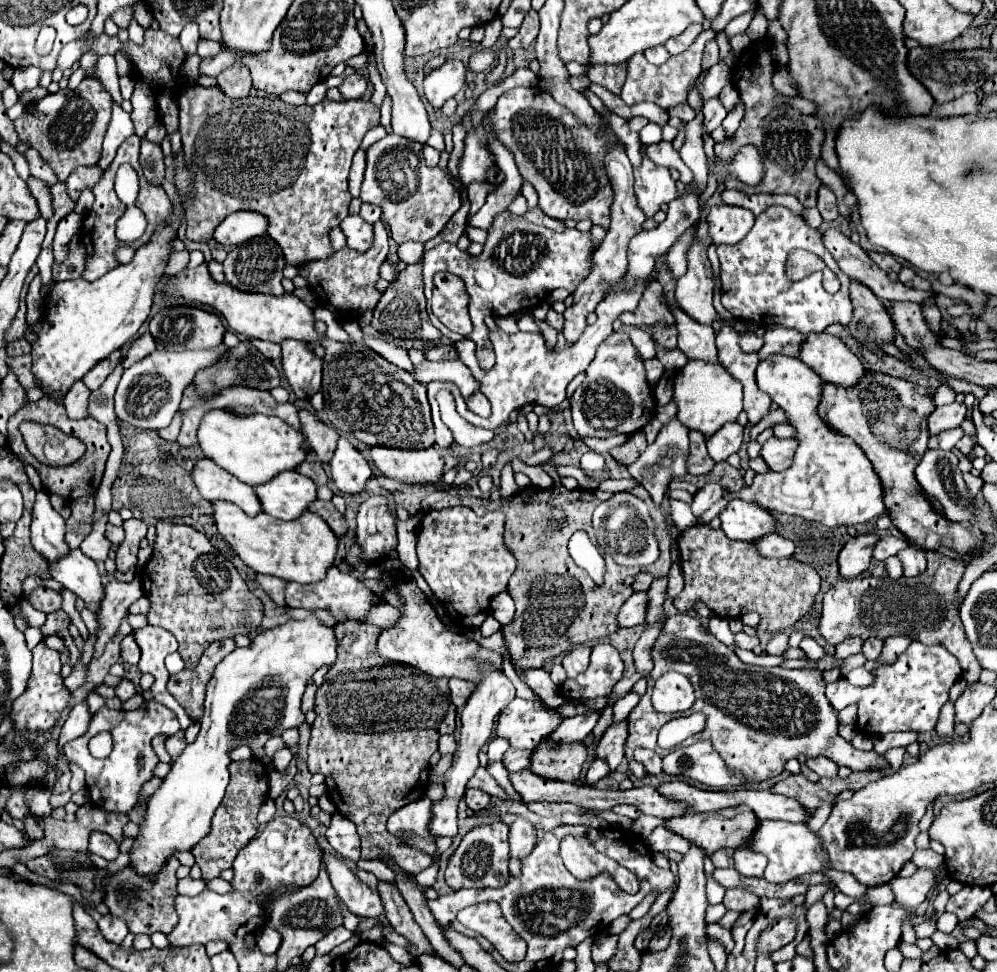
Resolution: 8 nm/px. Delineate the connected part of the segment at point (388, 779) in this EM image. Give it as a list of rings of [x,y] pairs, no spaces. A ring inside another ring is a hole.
[[[349,620],[335,624],[333,632],[337,636],[337,660],[325,674],[323,684],[317,688],[315,696],[317,718],[311,726],[311,742],[307,748],[309,770],[325,774],[325,786],[329,790],[327,794],[335,802],[337,812],[357,824],[357,832],[361,836],[361,860],[387,860],[387,862],[391,860],[405,872],[417,874],[423,868],[429,868],[433,860],[427,854],[417,852],[415,848],[399,842],[397,836],[389,834],[387,818],[403,804],[409,804],[425,796],[429,788],[429,758],[437,752],[439,738],[443,734],[453,734],[455,730],[457,712],[455,704],[449,700],[447,680],[431,678],[421,672],[415,676],[413,668],[381,660],[373,644],[373,640],[377,640],[381,632],[377,626]],[[413,692],[419,696],[417,712],[415,708],[411,708],[415,704]]]

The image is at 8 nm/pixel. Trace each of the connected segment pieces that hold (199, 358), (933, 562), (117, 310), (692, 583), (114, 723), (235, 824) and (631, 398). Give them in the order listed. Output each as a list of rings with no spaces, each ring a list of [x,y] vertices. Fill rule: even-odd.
[[[225,344],[211,350],[155,350],[141,362],[127,368],[119,380],[115,392],[115,414],[119,420],[141,428],[161,430],[171,424],[173,414],[179,410],[183,390],[191,382],[197,370],[211,366],[227,350]]]
[[[927,550],[927,570],[919,578],[909,578],[907,582],[897,582],[889,576],[859,576],[853,580],[839,580],[825,592],[823,618],[819,622],[819,634],[829,644],[839,644],[847,636],[877,636],[885,640],[887,636],[911,636],[923,644],[943,644],[951,654],[957,656],[967,680],[967,684],[979,682],[981,666],[971,652],[971,644],[965,638],[963,624],[959,620],[959,604],[955,600],[957,584],[965,572],[967,562],[953,560],[935,550]]]
[[[171,216],[171,220],[167,224],[161,224],[151,242],[141,246],[135,252],[135,258],[129,264],[121,264],[115,270],[111,270],[109,274],[105,274],[103,278],[89,282],[83,278],[77,280],[65,280],[65,282],[55,282],[51,294],[47,296],[47,308],[45,308],[45,326],[39,332],[39,340],[33,344],[33,374],[39,380],[39,386],[45,390],[53,390],[47,392],[47,396],[53,398],[61,398],[67,394],[67,390],[71,388],[73,382],[81,380],[99,360],[107,358],[113,350],[121,348],[127,340],[131,340],[139,326],[147,320],[149,316],[149,308],[151,308],[151,300],[157,288],[159,278],[163,276],[163,266],[165,260],[169,256],[169,242],[177,236],[177,228],[179,228],[179,220],[175,216]]]
[[[691,526],[679,534],[681,570],[685,574],[685,588],[675,598],[675,608],[687,612],[695,600],[705,602],[713,614],[721,618],[739,618],[747,612],[757,612],[761,622],[759,632],[775,634],[799,622],[813,612],[815,596],[819,592],[819,574],[795,558],[767,560],[757,554],[751,542],[731,540],[725,532],[709,526]]]
[[[147,700],[143,702],[137,710],[109,710],[107,706],[103,706],[91,720],[89,732],[81,738],[75,738],[71,742],[65,744],[65,754],[67,758],[77,764],[79,768],[85,770],[85,780],[87,780],[87,790],[91,796],[91,802],[101,806],[105,812],[113,812],[113,814],[129,814],[135,804],[139,802],[139,792],[141,786],[153,778],[153,770],[159,764],[157,754],[153,752],[151,744],[153,736],[157,734],[175,734],[179,732],[179,720],[175,716],[175,712],[171,712],[169,708],[163,708],[163,704],[155,702],[155,700]],[[103,730],[111,730],[113,734],[113,752],[99,760],[93,758],[87,750],[87,742],[95,732],[103,732]],[[137,756],[143,756],[145,766],[143,770],[137,768]]]
[[[245,760],[245,762],[233,762],[229,766],[231,780],[225,792],[223,802],[219,804],[213,822],[211,832],[193,848],[195,862],[201,866],[201,876],[205,882],[217,878],[223,870],[231,868],[237,852],[255,836],[259,824],[257,824],[257,812],[261,804],[267,800],[269,790],[269,770],[261,760]]]
[[[613,332],[599,348],[587,368],[587,378],[571,398],[573,424],[583,438],[609,438],[641,430],[655,414],[655,400],[649,392],[643,362],[631,344],[629,334]]]

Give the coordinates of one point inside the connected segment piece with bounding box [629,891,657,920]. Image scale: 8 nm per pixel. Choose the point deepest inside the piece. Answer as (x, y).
(640, 910)

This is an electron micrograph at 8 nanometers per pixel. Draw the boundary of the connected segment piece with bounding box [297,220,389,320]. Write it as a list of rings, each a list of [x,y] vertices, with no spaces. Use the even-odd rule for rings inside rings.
[[[379,220],[375,222],[375,238],[373,238],[373,246],[367,252],[355,252],[351,248],[343,248],[339,252],[335,252],[333,256],[329,256],[327,260],[311,260],[307,264],[297,266],[299,274],[303,278],[307,278],[309,286],[315,290],[319,304],[329,308],[339,320],[345,318],[359,318],[361,314],[369,312],[375,308],[375,304],[381,300],[381,294],[377,290],[377,282],[381,280],[379,276],[379,268],[385,262],[387,254],[389,254],[389,236],[385,230],[385,224]]]

